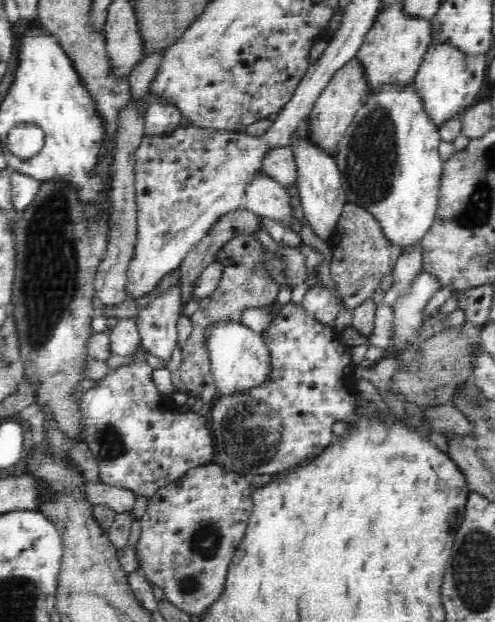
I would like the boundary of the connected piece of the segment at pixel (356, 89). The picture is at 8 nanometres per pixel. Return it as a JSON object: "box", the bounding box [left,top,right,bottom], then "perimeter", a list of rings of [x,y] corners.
{"box":[309,56,370,153],"perimeter":[[[355,56],[333,73],[331,80],[315,101],[309,114],[311,139],[317,141],[320,148],[327,149],[330,153],[333,150],[335,153],[338,150],[337,141],[340,139],[341,133],[345,132],[345,129],[351,124],[355,113],[365,104],[370,93],[365,67],[359,61],[359,57]]]}

